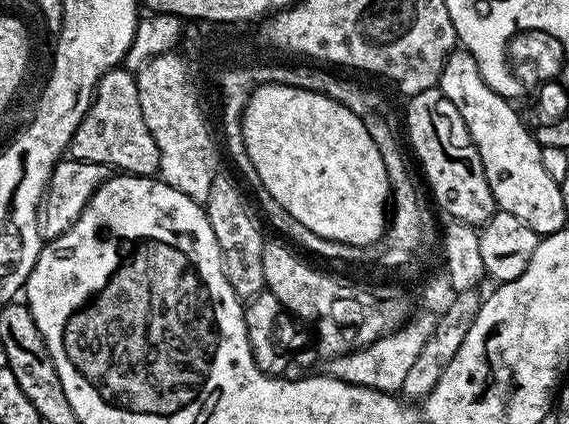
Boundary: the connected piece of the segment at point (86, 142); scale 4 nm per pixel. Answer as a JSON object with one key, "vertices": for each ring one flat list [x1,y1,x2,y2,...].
{"vertices":[[124,67,110,69,95,88,89,111,81,119,69,146,72,158,92,161,136,177,150,177,159,171,159,148,141,115,141,99,136,74]]}

